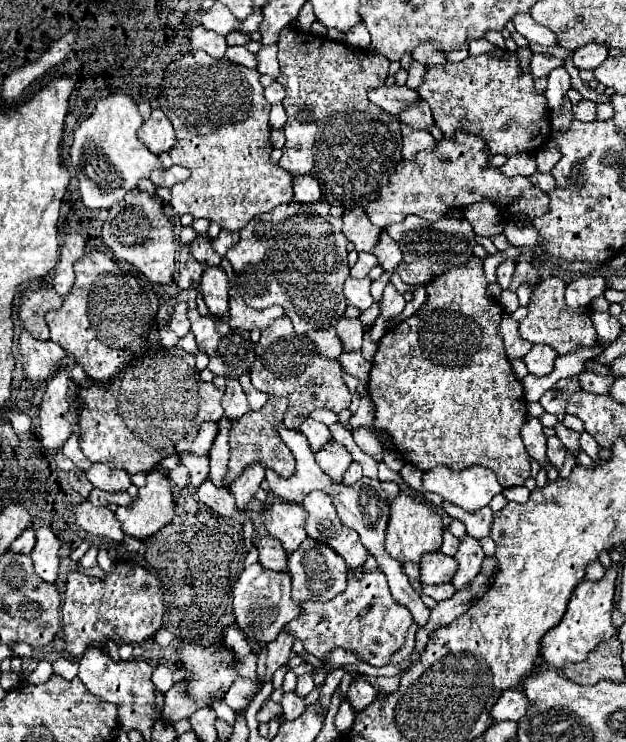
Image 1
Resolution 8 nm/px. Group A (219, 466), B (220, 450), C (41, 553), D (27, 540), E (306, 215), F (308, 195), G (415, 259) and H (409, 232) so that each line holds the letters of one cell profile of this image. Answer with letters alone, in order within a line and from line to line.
A B
C
D
E
F
G H

